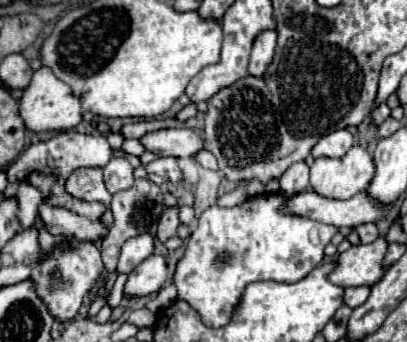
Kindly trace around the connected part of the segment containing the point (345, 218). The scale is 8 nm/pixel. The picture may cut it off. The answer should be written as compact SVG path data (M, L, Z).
M307 189L307 191L301 191L299 195L293 195L285 205L283 205L283 211L285 213L291 213L291 215L301 215L301 217L309 217L309 219L315 219L315 221L323 221L327 225L333 225L333 227L359 227L363 223L377 223L379 219L383 219L389 211L391 211L391 205L375 199L373 195L369 195L367 191L361 191L357 193L355 197L351 199L327 199L327 197L321 197L319 193L315 193L313 189Z

